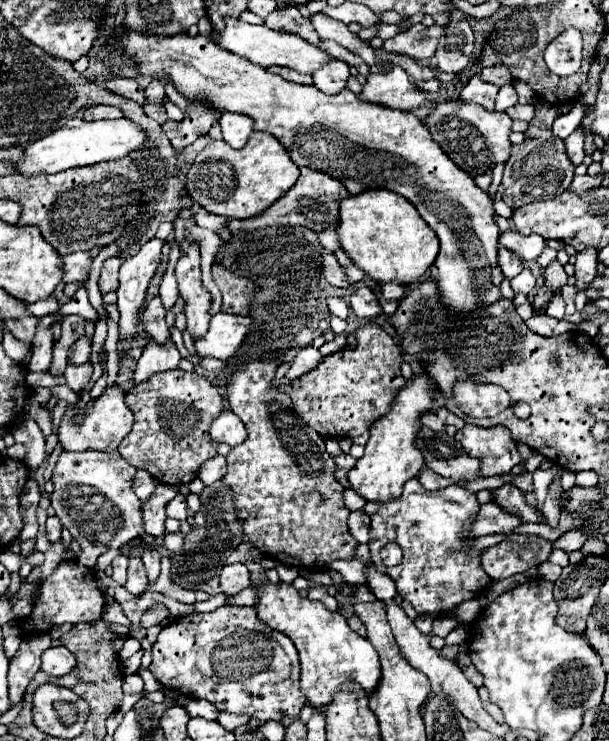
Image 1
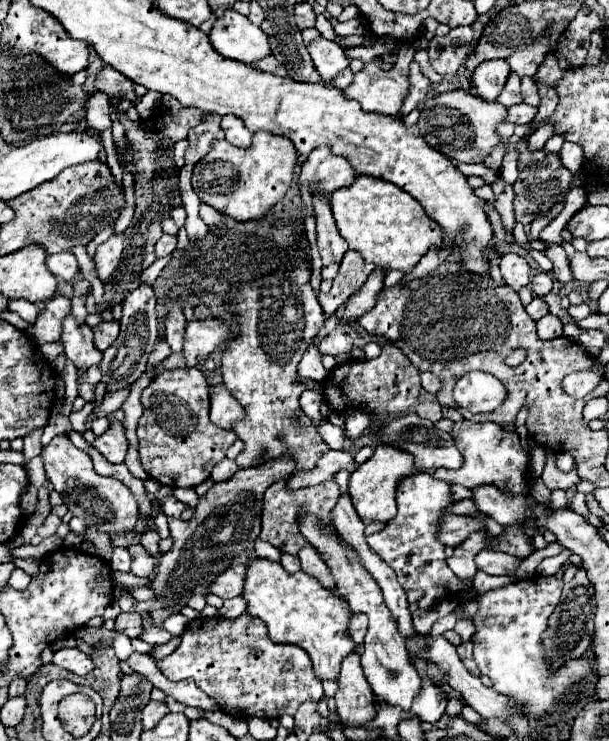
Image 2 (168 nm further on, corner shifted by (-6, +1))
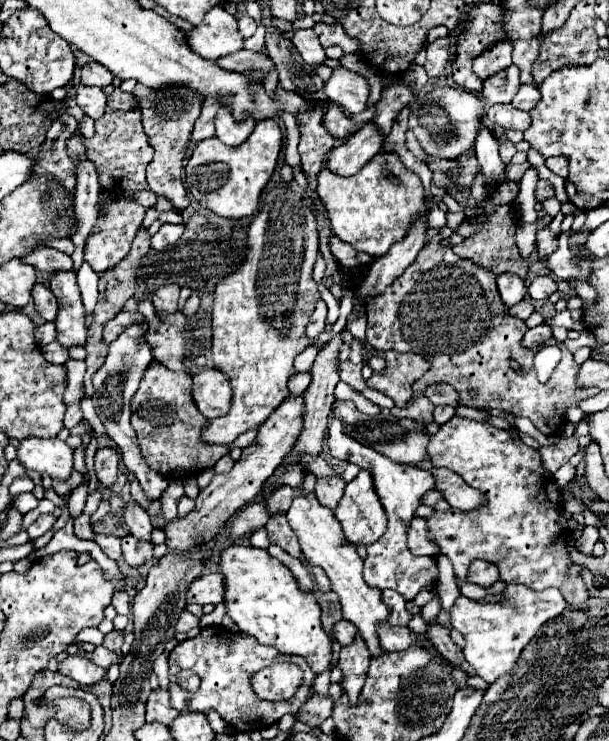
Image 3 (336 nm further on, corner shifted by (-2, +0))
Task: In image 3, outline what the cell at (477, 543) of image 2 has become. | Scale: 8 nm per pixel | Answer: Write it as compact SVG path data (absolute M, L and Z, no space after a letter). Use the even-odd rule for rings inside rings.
M453 417L445 425L441 425L437 435L433 435L429 439L427 453L429 453L433 467L447 467L447 469L455 471L459 477L463 477L463 481L469 487L475 487L485 495L485 503L477 509L477 513L451 509L446 512L436 511L427 519L429 539L439 545L439 551L445 557L449 557L449 561L453 563L455 575L459 579L465 581L471 561L485 559L485 561L497 565L499 579L507 585L519 583L533 591L543 591L543 589L555 587L563 593L563 597L569 605L583 605L589 599L587 585L581 579L583 567L573 563L573 559L567 551L569 533L563 535L565 529L559 525L559 517L561 517L561 509L563 509L561 491L557 489L553 475L541 467L541 455L537 449L527 447L525 443L513 439L513 435L509 431L497 429L489 423Z

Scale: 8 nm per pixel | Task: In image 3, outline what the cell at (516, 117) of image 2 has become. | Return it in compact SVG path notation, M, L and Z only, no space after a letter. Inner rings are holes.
M491 105L487 107L487 119L503 129L517 129L517 131L525 131L531 125L531 117L529 113L517 111L513 105Z

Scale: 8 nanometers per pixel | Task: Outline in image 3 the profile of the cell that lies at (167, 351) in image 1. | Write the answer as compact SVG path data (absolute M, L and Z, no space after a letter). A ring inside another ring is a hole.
M175 283L163 285L163 287L159 287L159 289L155 289L155 291L151 293L151 299L153 299L153 305L155 305L157 313L159 313L159 319L163 319L165 315L177 311L179 285L175 285Z

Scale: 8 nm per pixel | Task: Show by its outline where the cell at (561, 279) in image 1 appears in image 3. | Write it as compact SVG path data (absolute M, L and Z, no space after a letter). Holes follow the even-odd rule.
M545 225L539 233L537 233L537 253L539 259L547 259L553 251L557 249L557 235L549 229L549 225Z

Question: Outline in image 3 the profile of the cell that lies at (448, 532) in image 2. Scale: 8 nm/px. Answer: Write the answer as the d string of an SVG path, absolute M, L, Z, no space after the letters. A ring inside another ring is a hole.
M413 519L411 527L407 531L407 547L413 555L437 555L437 543L427 539L427 521L425 519Z

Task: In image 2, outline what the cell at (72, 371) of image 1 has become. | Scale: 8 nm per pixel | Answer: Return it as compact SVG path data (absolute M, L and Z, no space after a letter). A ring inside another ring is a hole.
M71 316L63 322L63 334L61 342L65 346L67 358L83 372L87 372L93 366L101 366L103 354L95 350L93 346L93 330L87 324L77 324L77 320Z

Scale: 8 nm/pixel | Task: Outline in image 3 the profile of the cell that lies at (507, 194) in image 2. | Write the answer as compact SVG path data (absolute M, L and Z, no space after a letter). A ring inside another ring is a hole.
M483 123L477 133L477 139L475 139L475 155L483 169L487 183L497 187L505 179L505 165L499 157L499 143L495 141L491 129L485 127Z

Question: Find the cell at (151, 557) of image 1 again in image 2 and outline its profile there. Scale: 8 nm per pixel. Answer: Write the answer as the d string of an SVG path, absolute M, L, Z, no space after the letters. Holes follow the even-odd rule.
M145 530L145 532L143 532L143 538L141 538L141 544L143 544L143 548L145 548L155 560L161 556L161 552L159 552L159 534L157 534L155 530Z

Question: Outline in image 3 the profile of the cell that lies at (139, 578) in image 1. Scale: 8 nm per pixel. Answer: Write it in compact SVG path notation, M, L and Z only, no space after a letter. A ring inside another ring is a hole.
M133 535L123 537L123 557L131 567L141 567L153 559L153 543L137 539Z

